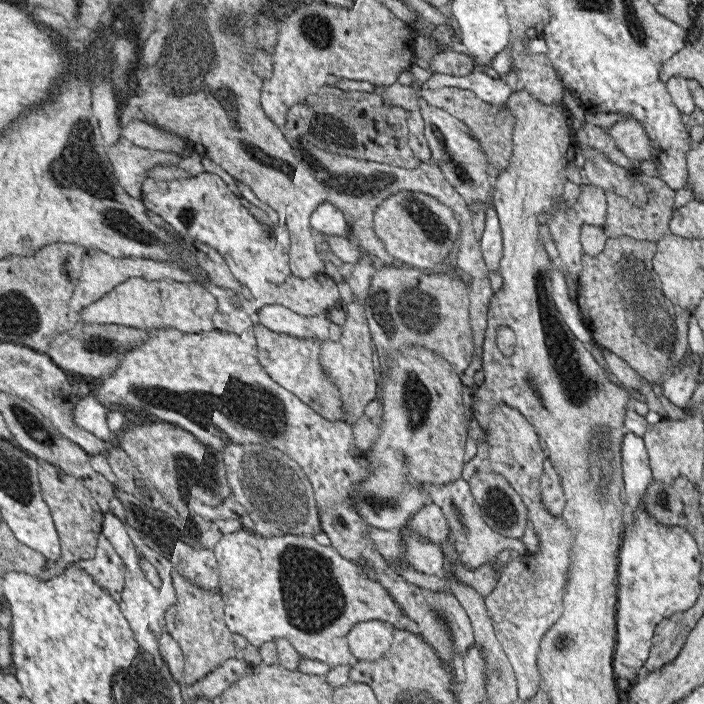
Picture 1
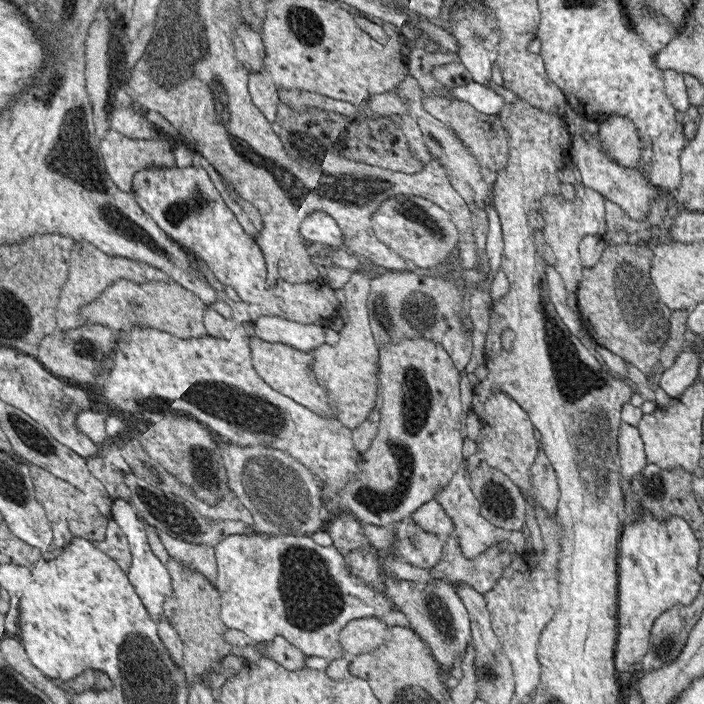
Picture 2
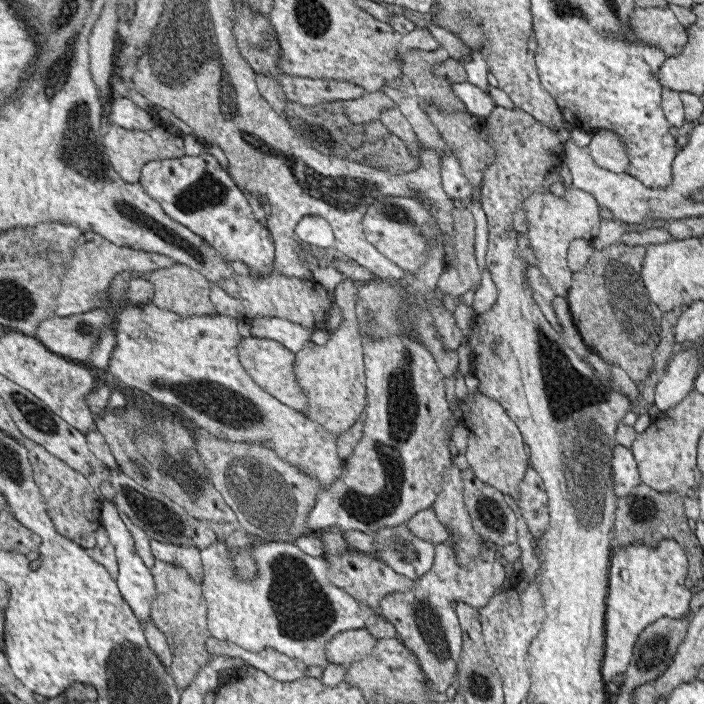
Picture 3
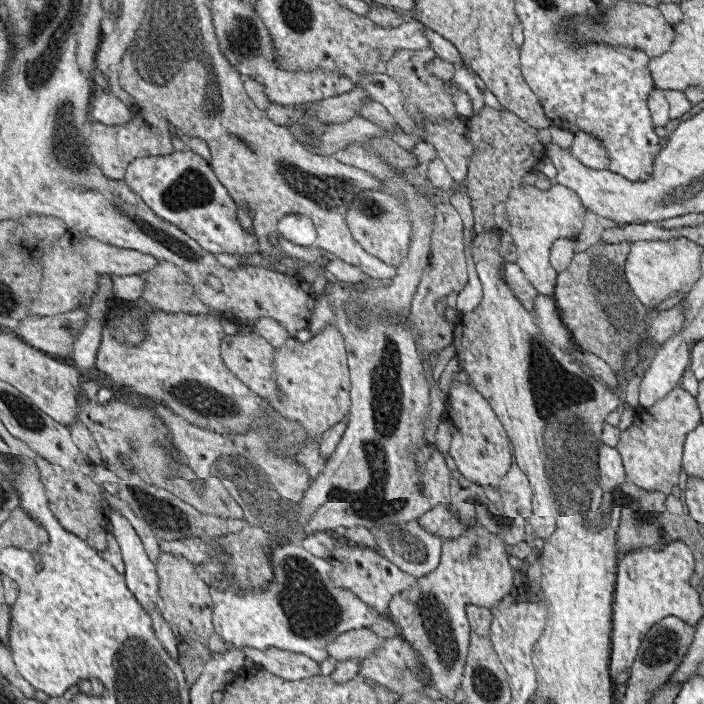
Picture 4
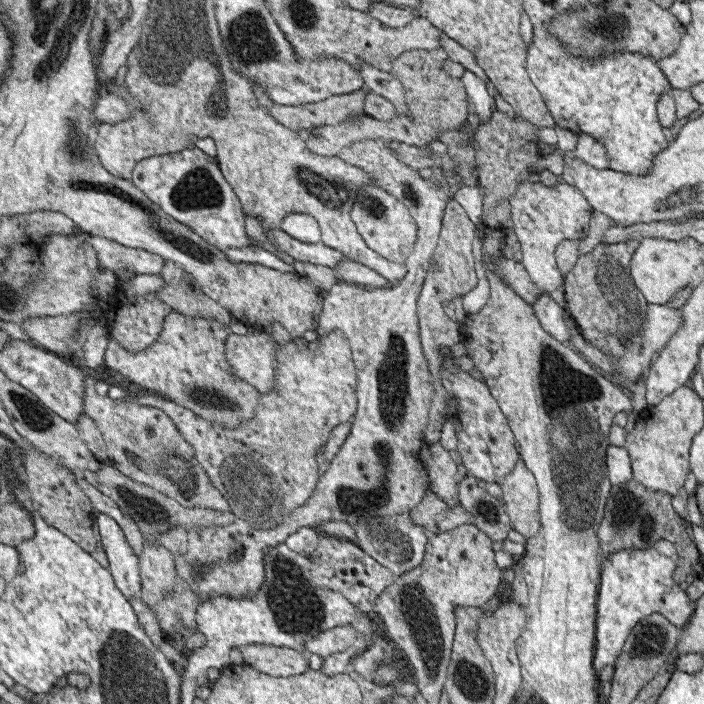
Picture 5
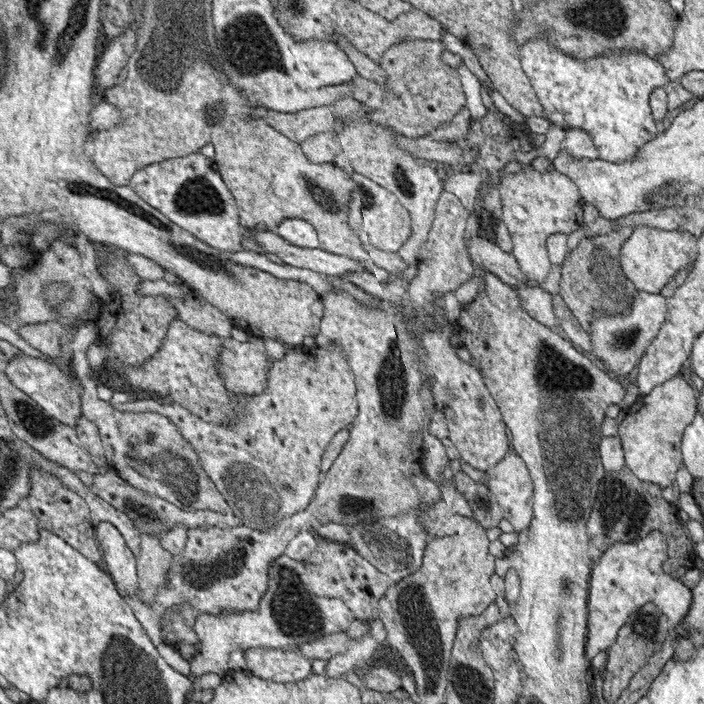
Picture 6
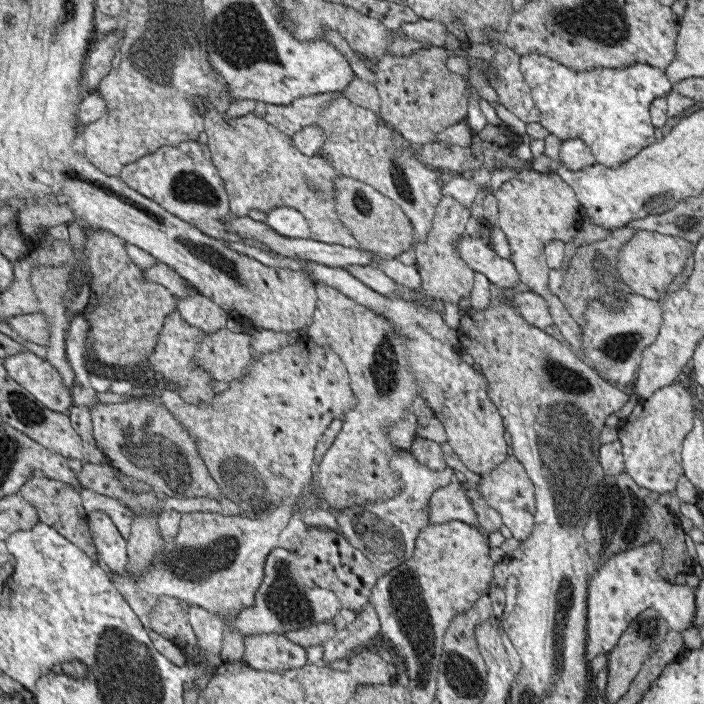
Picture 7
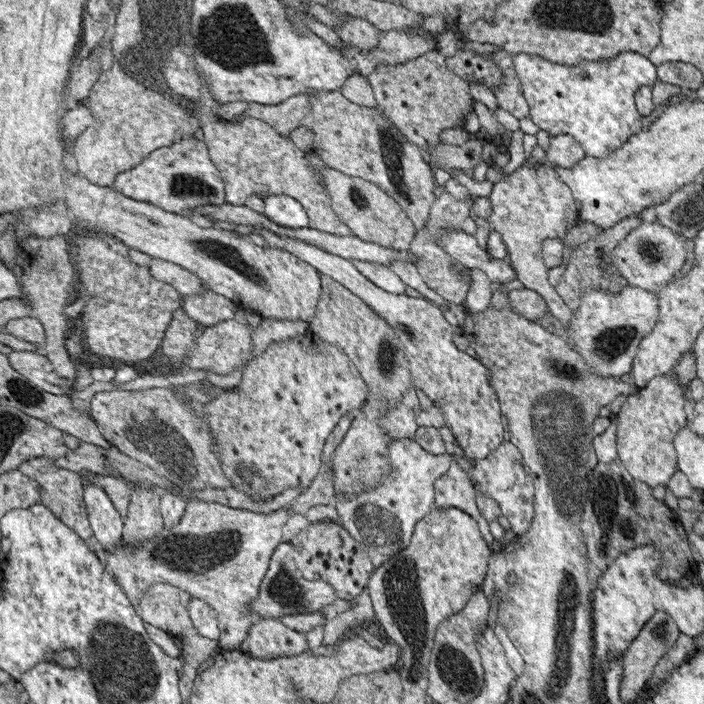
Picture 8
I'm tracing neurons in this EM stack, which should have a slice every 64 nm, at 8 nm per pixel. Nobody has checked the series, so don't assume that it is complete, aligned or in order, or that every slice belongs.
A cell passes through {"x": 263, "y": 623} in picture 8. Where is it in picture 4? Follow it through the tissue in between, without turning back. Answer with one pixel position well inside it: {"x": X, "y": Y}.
{"x": 292, "y": 667}

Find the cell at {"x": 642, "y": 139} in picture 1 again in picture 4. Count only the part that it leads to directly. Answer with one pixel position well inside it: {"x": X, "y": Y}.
{"x": 586, "y": 147}

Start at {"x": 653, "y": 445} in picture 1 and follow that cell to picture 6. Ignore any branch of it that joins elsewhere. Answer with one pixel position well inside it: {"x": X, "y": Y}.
{"x": 650, "y": 433}

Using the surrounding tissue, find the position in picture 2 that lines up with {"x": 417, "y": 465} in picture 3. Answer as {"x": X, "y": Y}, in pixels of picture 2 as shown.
{"x": 424, "y": 454}

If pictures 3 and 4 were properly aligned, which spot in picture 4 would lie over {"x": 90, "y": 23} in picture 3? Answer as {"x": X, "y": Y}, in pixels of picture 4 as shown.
{"x": 79, "y": 22}

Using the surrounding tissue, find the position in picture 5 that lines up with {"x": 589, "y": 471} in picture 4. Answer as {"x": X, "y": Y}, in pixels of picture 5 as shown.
{"x": 600, "y": 472}

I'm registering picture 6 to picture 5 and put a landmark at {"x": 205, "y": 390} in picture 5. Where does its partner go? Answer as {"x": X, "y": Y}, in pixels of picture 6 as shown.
{"x": 209, "y": 398}

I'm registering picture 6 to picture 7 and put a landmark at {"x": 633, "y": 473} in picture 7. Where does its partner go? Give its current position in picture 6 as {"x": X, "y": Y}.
{"x": 629, "y": 465}

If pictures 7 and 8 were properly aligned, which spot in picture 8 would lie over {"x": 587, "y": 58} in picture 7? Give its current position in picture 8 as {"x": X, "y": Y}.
{"x": 576, "y": 49}

